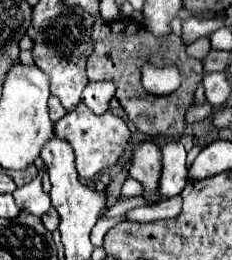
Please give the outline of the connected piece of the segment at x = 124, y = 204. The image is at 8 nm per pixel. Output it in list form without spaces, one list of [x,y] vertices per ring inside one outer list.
[[[142,196],[132,198],[120,198],[116,204],[110,207],[106,213],[106,217],[119,217],[122,216],[122,220],[125,218],[125,214],[136,207],[147,205],[146,200]]]

